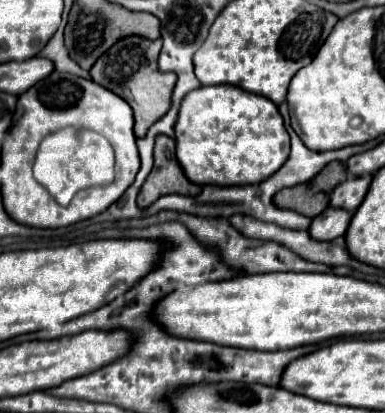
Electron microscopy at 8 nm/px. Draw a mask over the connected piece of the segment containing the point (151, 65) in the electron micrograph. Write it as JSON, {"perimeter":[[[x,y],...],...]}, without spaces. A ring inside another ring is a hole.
{"perimeter":[[[125,36],[121,38],[117,44],[113,44],[91,68],[91,78],[109,88],[111,92],[115,92],[117,96],[121,96],[131,108],[133,108],[133,116],[135,116],[135,136],[141,138],[145,136],[145,132],[171,108],[171,92],[173,92],[173,86],[177,82],[177,74],[175,72],[161,72],[159,66],[157,66],[157,56],[159,56],[159,50],[161,50],[161,38],[157,40],[147,40],[143,36]]]}

